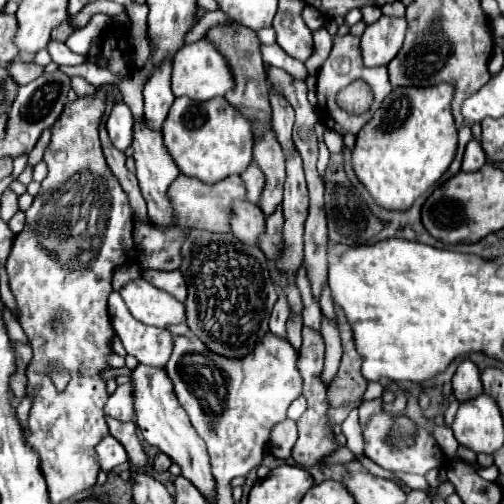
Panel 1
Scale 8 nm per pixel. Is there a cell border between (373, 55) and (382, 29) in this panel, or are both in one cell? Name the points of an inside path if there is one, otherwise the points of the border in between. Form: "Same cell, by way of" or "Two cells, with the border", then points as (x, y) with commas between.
Same cell, by way of (375, 43)

